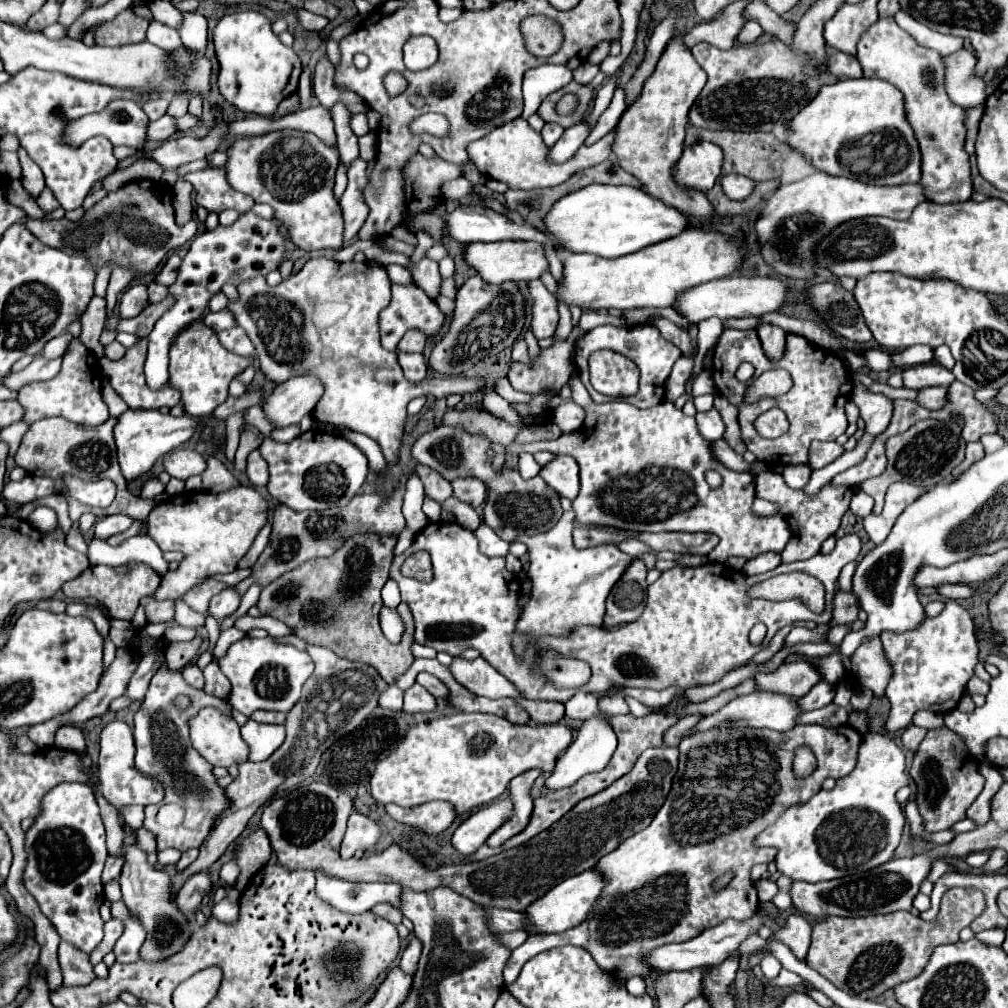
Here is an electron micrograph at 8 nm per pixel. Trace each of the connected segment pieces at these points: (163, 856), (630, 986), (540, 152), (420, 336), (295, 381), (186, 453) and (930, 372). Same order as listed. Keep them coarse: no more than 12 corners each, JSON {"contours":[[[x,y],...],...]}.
{"contours":[[[179,850],[157,852],[157,864],[177,864]],[[635,976],[627,981],[626,989],[634,996],[646,992],[645,981]],[[525,118],[469,144],[477,170],[513,190],[563,184],[611,156],[613,132],[563,164]],[[407,330],[397,348],[423,352],[427,336],[421,330]],[[295,376],[265,398],[273,428],[299,424],[323,390],[313,376]],[[177,450],[165,458],[165,470],[187,480],[207,468],[203,454]],[[941,364],[905,368],[903,388],[949,386],[955,376]]]}

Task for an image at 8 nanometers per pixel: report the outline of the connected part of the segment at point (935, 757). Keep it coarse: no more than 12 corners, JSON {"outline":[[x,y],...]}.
{"outline":[[947,726],[911,766],[929,834],[965,818],[983,790],[979,762]]}

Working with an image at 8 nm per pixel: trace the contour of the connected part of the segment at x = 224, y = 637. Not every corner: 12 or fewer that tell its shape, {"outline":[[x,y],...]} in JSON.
{"outline":[[229,628],[219,636],[215,656],[225,654],[233,642],[245,635],[237,628]]}

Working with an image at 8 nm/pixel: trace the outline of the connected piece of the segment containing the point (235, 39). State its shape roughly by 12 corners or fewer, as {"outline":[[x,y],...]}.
{"outline":[[258,10],[213,30],[219,92],[271,116],[303,72]]}

